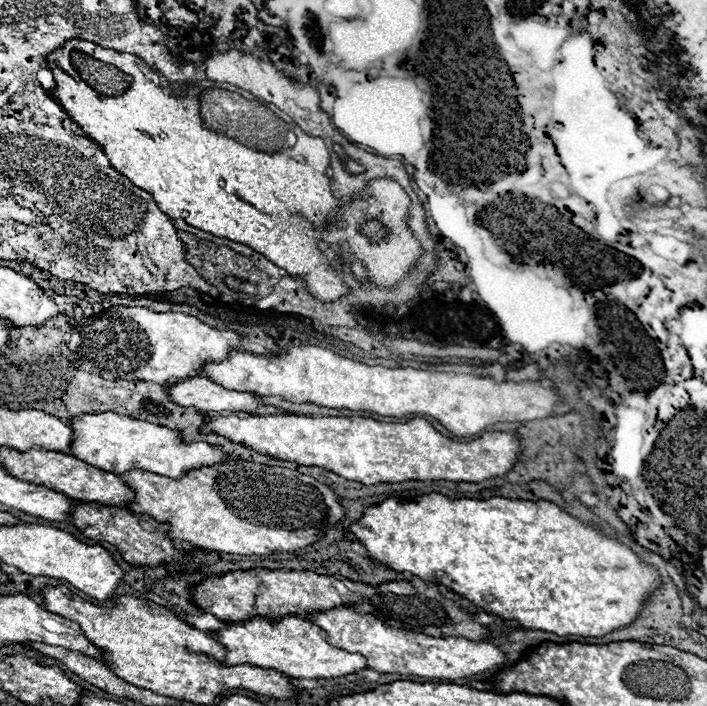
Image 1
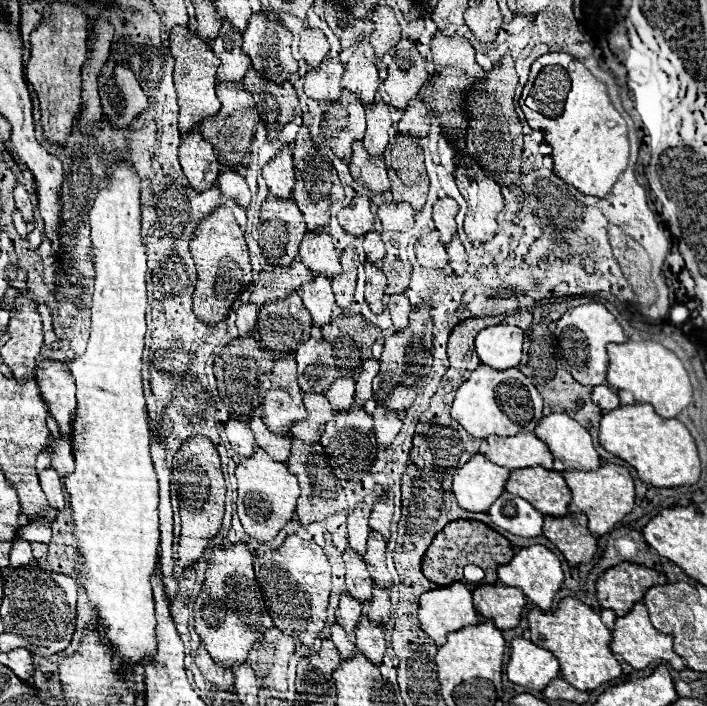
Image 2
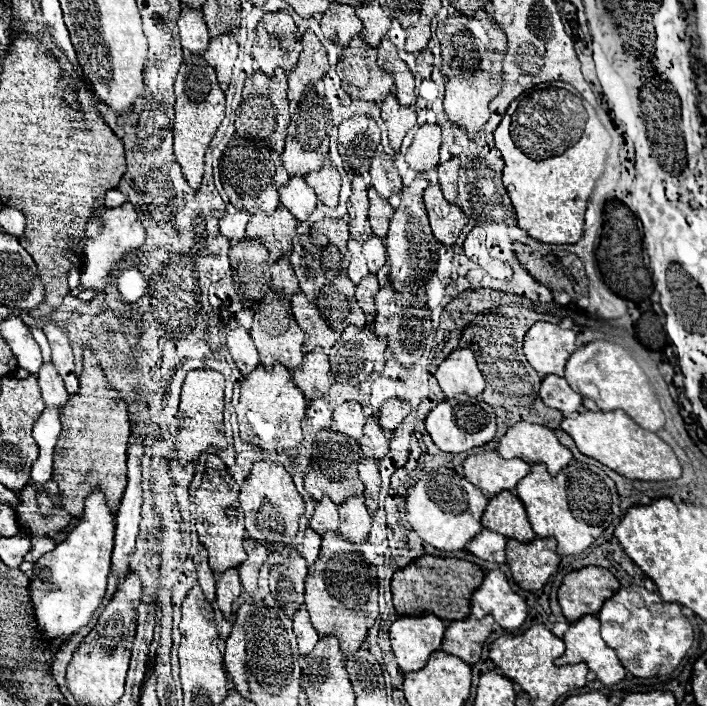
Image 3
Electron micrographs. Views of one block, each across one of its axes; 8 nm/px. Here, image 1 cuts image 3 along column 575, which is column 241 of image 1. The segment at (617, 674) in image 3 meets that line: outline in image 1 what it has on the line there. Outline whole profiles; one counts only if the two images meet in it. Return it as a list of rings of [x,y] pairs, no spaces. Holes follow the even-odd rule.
[[[252,618],[248,622],[236,622],[226,630],[216,630],[216,638],[228,648],[224,664],[250,664],[258,668],[274,668],[294,678],[340,678],[360,670],[366,670],[366,658],[362,654],[334,648],[326,640],[326,632],[302,618],[284,618],[270,622],[266,618]]]

